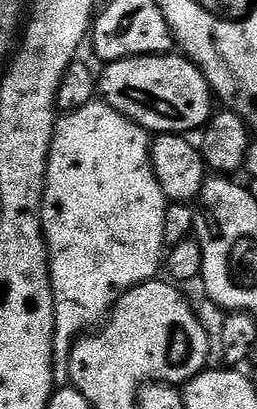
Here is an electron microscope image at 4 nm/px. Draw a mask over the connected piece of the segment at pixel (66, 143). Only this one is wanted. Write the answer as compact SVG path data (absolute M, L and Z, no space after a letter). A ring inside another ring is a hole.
M92 102L89 106L81 106L81 110L68 112L56 119L47 163L42 214L43 237L51 263L51 289L55 299L55 388L70 385L69 362L76 340L106 321L115 303L127 291L144 284L146 280L156 279L164 267L165 210L169 201L153 174L151 142L147 129L134 124L128 116L106 102Z

